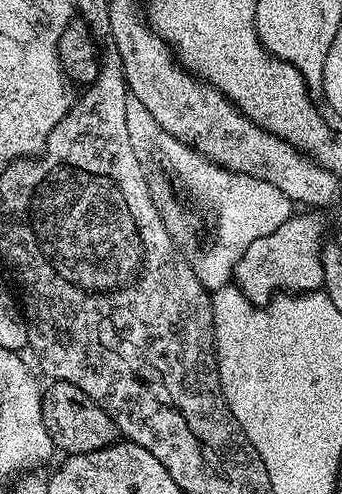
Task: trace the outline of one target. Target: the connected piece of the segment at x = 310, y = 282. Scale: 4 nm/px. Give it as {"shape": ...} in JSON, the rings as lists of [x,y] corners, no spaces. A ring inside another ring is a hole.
{"shape":[[[297,212],[275,232],[255,240],[243,252],[235,271],[235,285],[253,301],[254,306],[264,306],[270,298],[282,292],[317,292],[325,285],[321,237],[325,226],[313,212]]]}

